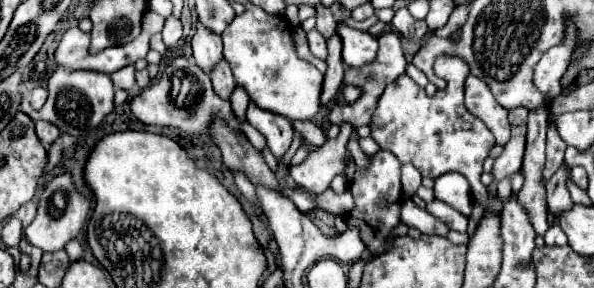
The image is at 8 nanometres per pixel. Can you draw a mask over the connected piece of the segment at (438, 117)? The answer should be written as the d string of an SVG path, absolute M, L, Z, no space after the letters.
M439 55L435 59L433 69L435 69L435 73L441 79L447 81L447 87L443 91L437 91L433 97L429 97L409 75L401 75L397 81L393 81L393 83L389 83L385 87L383 95L379 97L379 103L377 103L377 109L373 113L373 119L371 119L371 137L381 145L381 149L391 151L401 163L411 163L413 167L417 167L423 177L433 177L435 179L443 175L443 173L449 173L449 171L461 173L463 177L467 177L467 181L471 185L471 191L473 191L473 197L485 209L491 203L495 211L501 211L503 205L497 199L491 201L489 195L487 195L487 187L479 181L479 175L483 171L483 161L487 159L489 147L495 145L495 139L493 139L491 131L487 129L487 125L483 125L483 121L479 121L475 115L471 115L467 111L467 107L463 105L463 83L465 83L465 79L471 73L469 65L463 59L459 59L459 57Z

